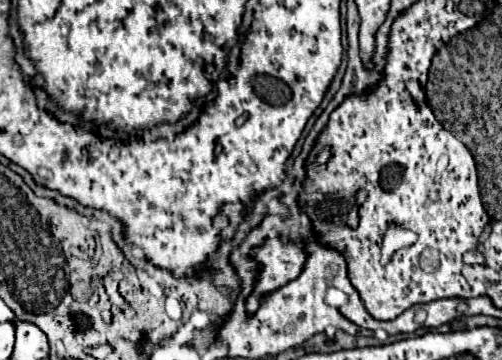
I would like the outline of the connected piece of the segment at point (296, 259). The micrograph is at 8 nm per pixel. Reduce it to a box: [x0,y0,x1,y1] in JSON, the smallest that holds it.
[245,234,305,316]

